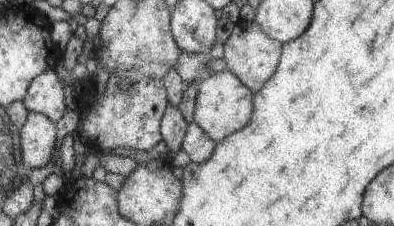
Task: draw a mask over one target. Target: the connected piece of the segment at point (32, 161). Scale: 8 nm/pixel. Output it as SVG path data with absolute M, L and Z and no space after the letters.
M29 111L26 122L19 131L25 166L31 169L46 166L58 140L56 126L44 114Z

